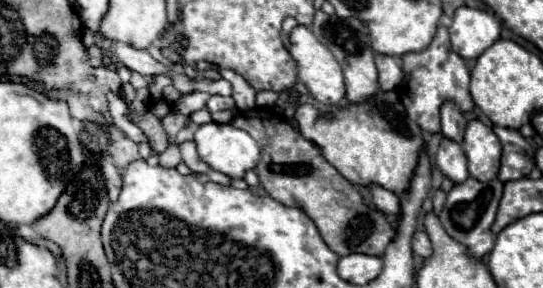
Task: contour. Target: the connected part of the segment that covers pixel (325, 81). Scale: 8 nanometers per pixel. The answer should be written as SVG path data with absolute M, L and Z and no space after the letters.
M297 25L289 37L291 41L291 57L295 59L297 63L297 75L299 75L299 81L309 89L311 97L321 103L321 105L327 105L327 107L335 107L335 105L341 105L343 99L345 99L345 81L343 81L343 71L339 67L339 63L335 61L333 53L321 43L317 41L317 37L303 25Z

